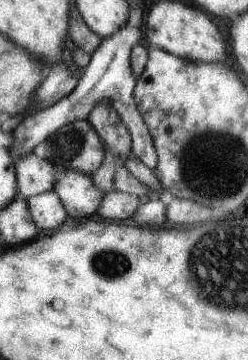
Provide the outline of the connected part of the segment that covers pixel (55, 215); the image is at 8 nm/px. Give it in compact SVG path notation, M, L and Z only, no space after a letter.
M47 191L26 199L32 221L37 229L55 232L68 216L61 199L53 191Z

